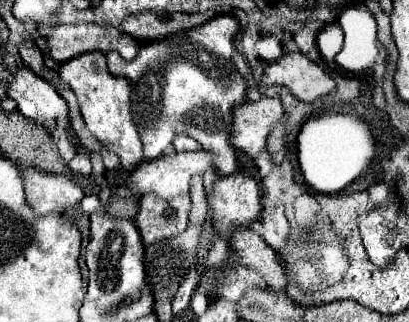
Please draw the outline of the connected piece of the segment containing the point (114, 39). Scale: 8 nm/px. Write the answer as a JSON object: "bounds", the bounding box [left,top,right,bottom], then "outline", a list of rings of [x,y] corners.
{"bounds":[47,23,139,63],"outline":[[[97,23],[55,25],[49,29],[47,49],[47,55],[57,63],[89,51],[117,51],[123,59],[133,59],[139,53],[139,41],[117,27],[101,27]]]}

